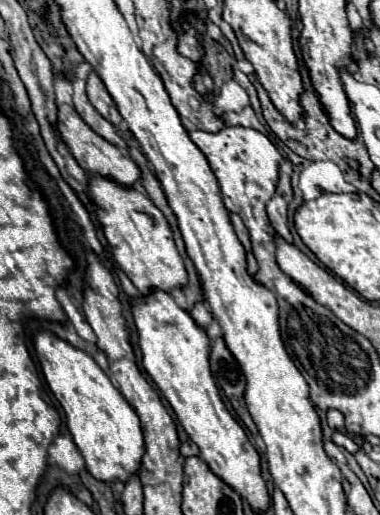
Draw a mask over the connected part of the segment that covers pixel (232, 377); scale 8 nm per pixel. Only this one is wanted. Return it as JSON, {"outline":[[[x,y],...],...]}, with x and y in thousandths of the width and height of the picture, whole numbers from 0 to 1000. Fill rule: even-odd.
{"outline":[[[571,654],[555,670],[555,689],[550,689],[550,705],[555,705],[555,724],[571,740],[571,748],[592,759],[592,767],[603,771],[613,794],[624,798],[624,810],[650,825],[650,833],[676,845],[676,829],[645,790],[639,779],[639,759],[645,759],[645,732],[639,720],[629,717],[624,697],[608,689],[608,682],[597,678],[592,662],[582,654]]]}

